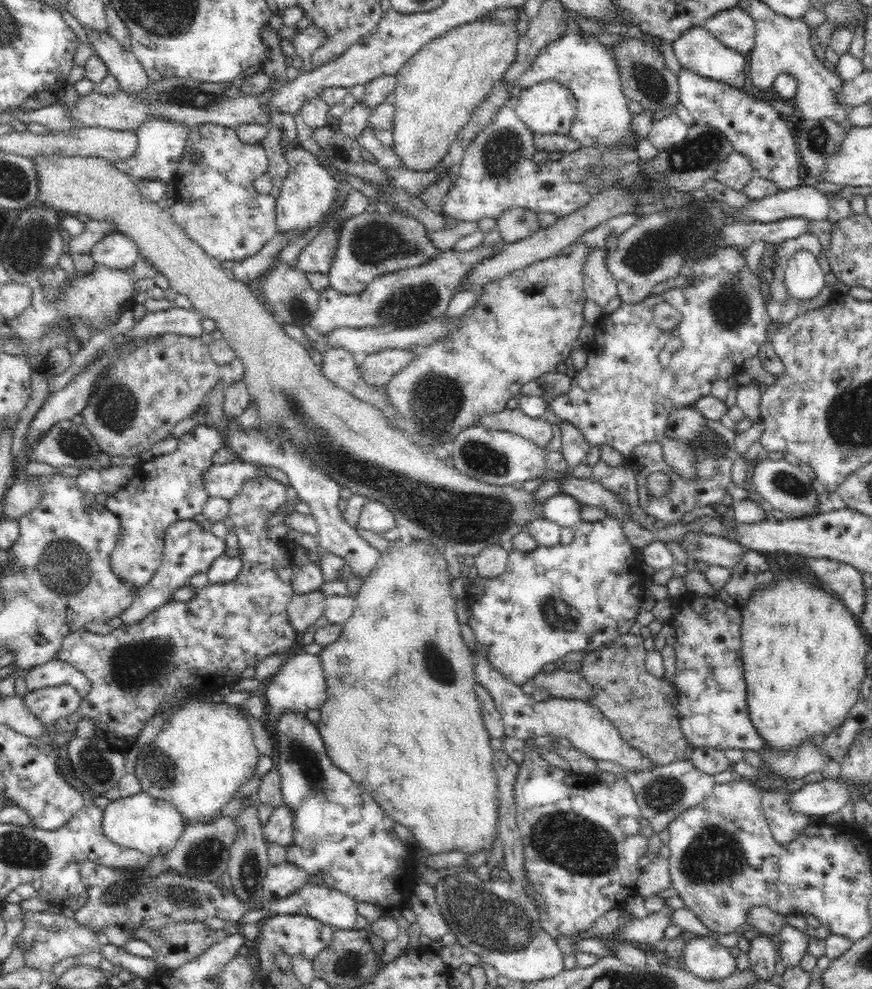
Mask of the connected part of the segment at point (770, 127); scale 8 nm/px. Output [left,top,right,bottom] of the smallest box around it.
[677,65,802,190]

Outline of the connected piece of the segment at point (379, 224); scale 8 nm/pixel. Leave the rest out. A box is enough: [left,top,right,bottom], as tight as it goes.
[328,211,441,294]

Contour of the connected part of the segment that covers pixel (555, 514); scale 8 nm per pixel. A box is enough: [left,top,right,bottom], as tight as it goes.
[543,494,583,528]

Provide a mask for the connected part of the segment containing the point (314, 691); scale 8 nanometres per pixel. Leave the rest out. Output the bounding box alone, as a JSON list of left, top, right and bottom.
[260,651,327,714]

